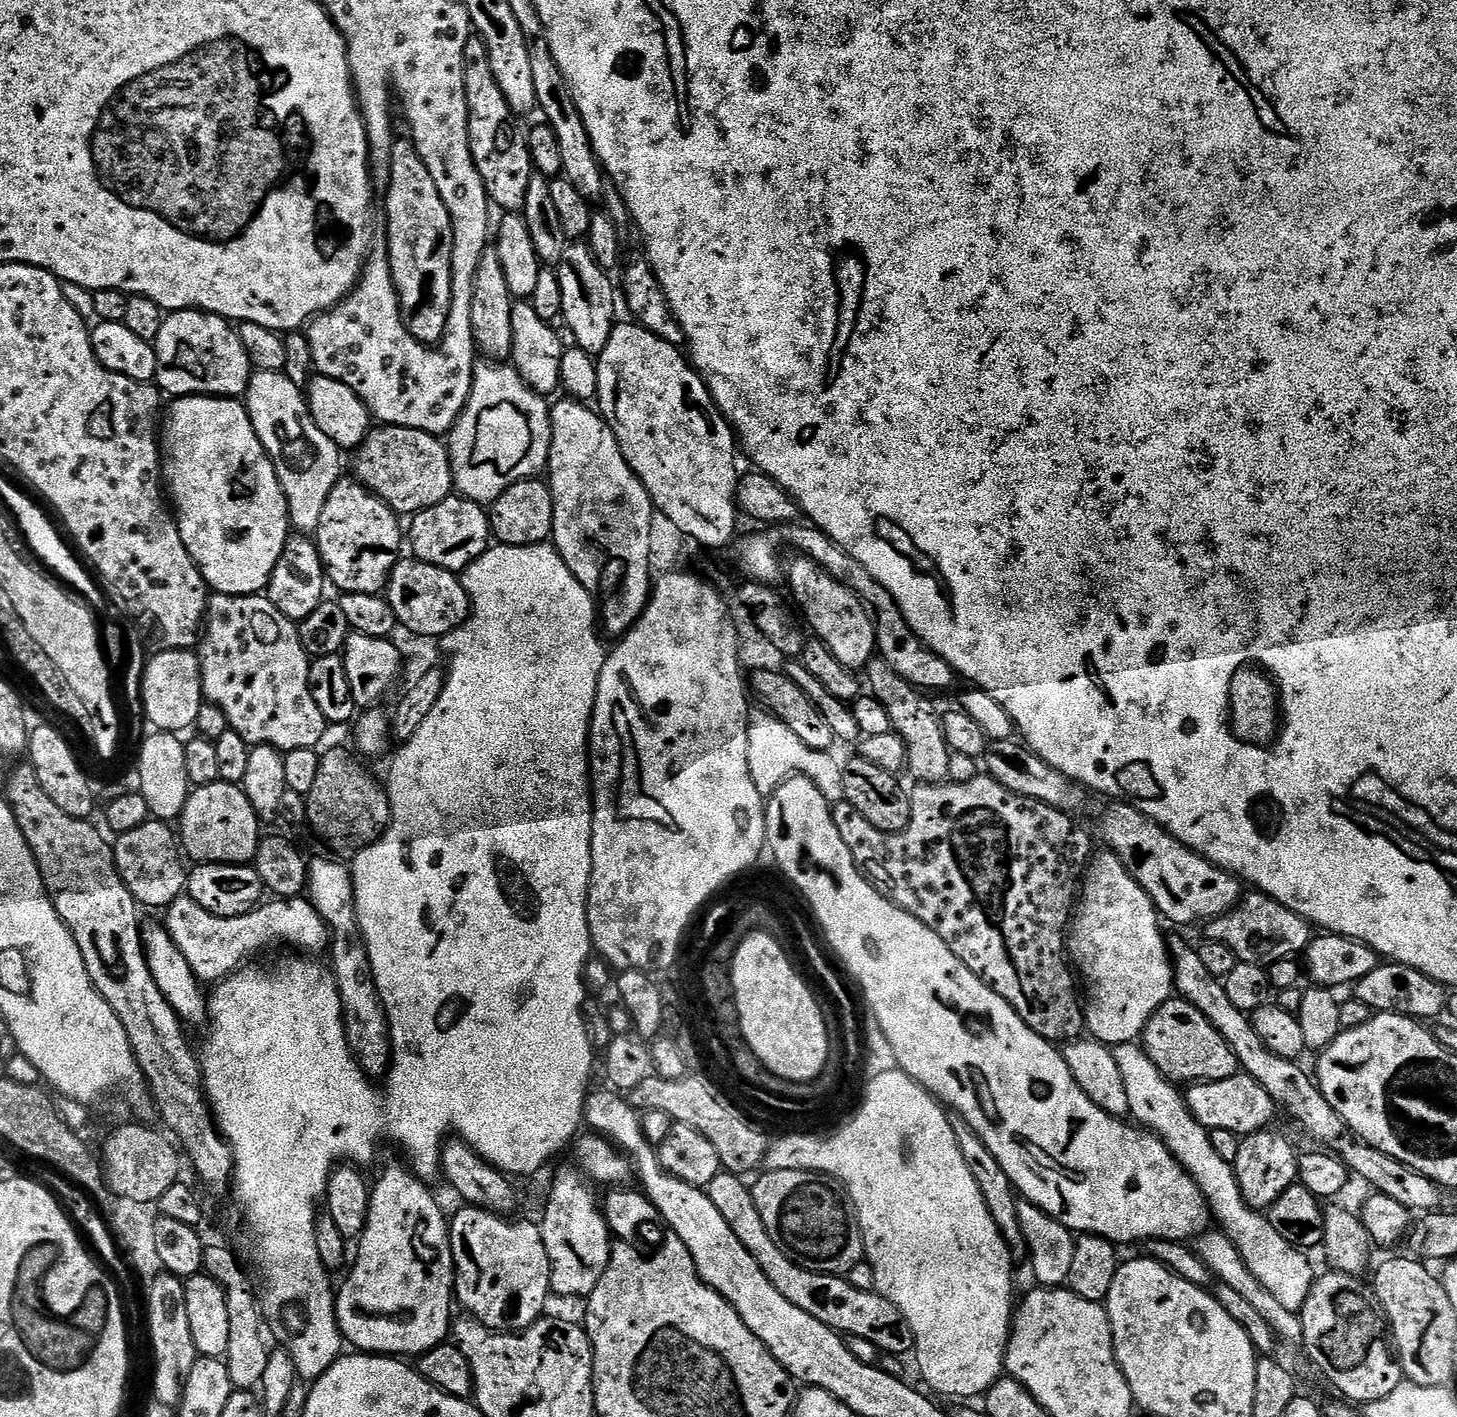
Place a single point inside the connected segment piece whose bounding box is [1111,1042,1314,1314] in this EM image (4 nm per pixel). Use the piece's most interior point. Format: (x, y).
(1157, 1104)

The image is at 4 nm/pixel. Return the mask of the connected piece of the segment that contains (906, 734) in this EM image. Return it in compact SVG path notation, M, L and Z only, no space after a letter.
M875 656L869 661L864 669L866 684L870 686L869 693L882 705L889 714L891 731L902 738L906 746L908 762L906 765L907 775L912 775L916 782L926 784L942 784L948 780L950 770L950 758L952 752L944 740L944 731L940 725L940 716L936 708L931 704L919 689L906 682L888 663Z

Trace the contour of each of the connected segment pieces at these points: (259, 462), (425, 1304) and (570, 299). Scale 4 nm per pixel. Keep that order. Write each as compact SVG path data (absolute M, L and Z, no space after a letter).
M181 396L173 399L171 403L169 408L167 405L162 416L162 480L166 485L171 507L174 509L174 519L182 542L192 561L200 567L200 573L204 575L204 581L213 593L222 596L255 596L263 593L267 589L270 578L274 574L274 566L278 566L278 558L288 541L290 521L288 503L282 486L278 482L276 467L272 464L272 459L268 457L267 452L264 451L262 442L248 417L247 407L239 399L218 396Z
M407 1167L388 1168L380 1181L371 1185L368 1221L359 1237L360 1253L348 1281L334 1296L340 1335L353 1349L364 1354L383 1354L393 1358L419 1358L449 1339L454 1323L454 1285L456 1269L452 1266L452 1237L444 1212L432 1197L427 1183L413 1176Z
M584 242L569 243L554 271L561 288L562 320L568 323L576 339L575 347L589 354L599 354L614 327L612 315L616 312L616 296L612 293L612 276L600 268Z

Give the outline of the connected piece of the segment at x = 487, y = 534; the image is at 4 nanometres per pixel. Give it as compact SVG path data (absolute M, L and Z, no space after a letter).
M447 496L442 502L415 513L412 525L409 528L407 525L406 540L412 543L411 555L415 559L460 574L488 551L493 535L488 512L474 501L459 500L458 496Z

